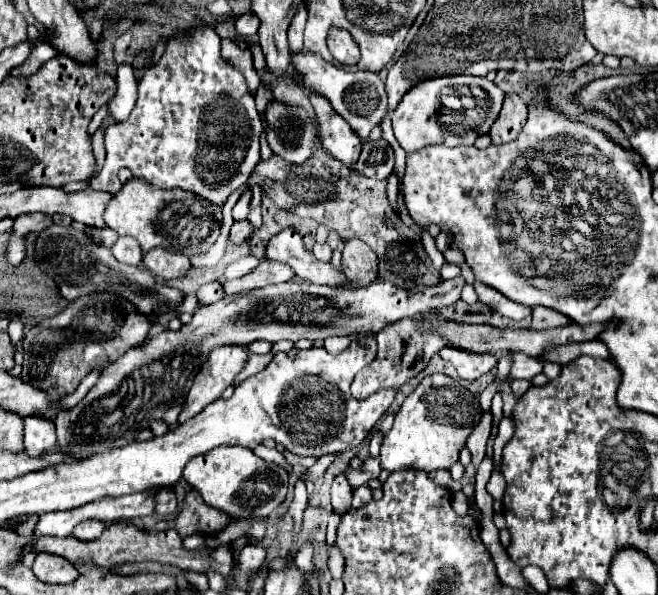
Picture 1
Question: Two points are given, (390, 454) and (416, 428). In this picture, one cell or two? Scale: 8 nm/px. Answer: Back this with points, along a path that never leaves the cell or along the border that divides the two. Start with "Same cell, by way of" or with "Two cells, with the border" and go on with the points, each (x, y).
Same cell, by way of (407, 446)

